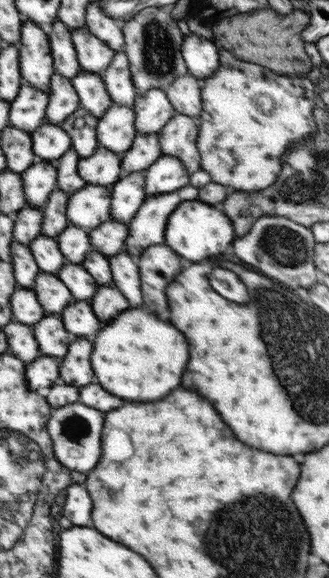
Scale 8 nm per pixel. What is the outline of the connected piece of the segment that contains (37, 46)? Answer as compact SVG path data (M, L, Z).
M26 19L19 48L24 79L37 89L50 93L57 71L48 32L41 29L37 23Z

